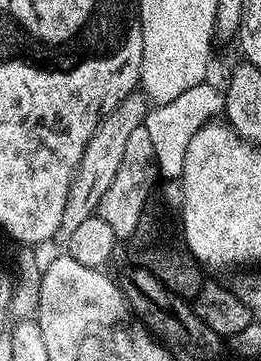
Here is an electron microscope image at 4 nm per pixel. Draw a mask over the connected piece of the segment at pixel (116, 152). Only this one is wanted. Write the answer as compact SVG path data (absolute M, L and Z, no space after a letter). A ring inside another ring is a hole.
M134 94L123 98L121 105L111 114L99 122L95 134L91 134L91 142L87 142L83 158L77 167L77 175L73 178L73 185L67 194L67 206L63 210L63 222L60 235L69 237L71 230L75 230L87 217L94 215L101 193L115 178L115 170L119 170L119 162L123 162L123 150L127 148L127 137L135 129L142 127L145 116L150 112L150 105L144 95Z

